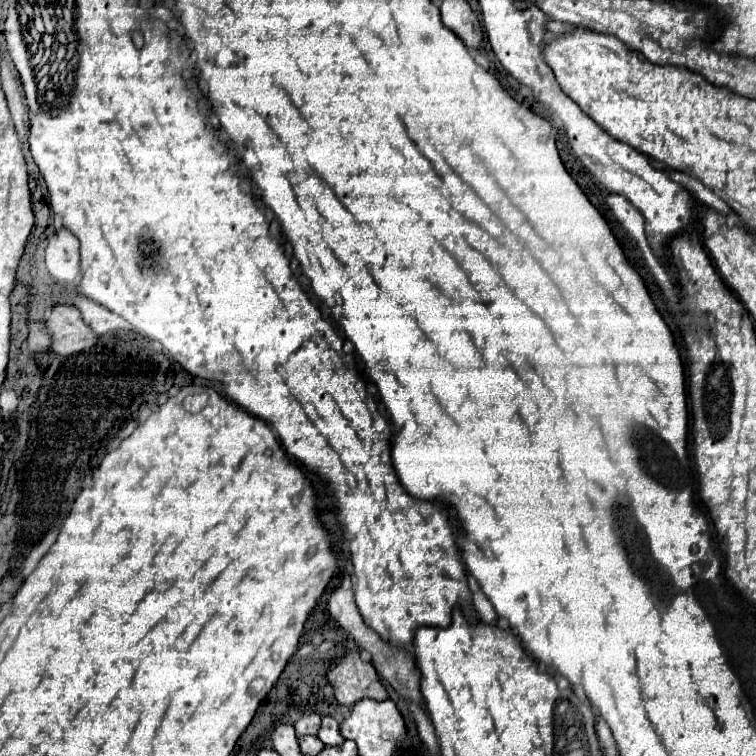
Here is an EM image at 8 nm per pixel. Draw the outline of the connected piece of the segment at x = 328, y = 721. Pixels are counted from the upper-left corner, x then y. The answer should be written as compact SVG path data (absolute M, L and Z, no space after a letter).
M324 716L324 718L322 718L318 738L320 738L326 746L336 746L336 744L340 744L340 742L344 740L344 738L340 738L338 722L336 722L334 718L330 718L330 716Z

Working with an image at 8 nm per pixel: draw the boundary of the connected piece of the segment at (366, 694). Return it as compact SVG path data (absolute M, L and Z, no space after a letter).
M346 652L342 658L334 660L326 670L326 678L334 688L338 704L348 708L360 698L388 698L378 672L370 662L362 662L360 652Z

